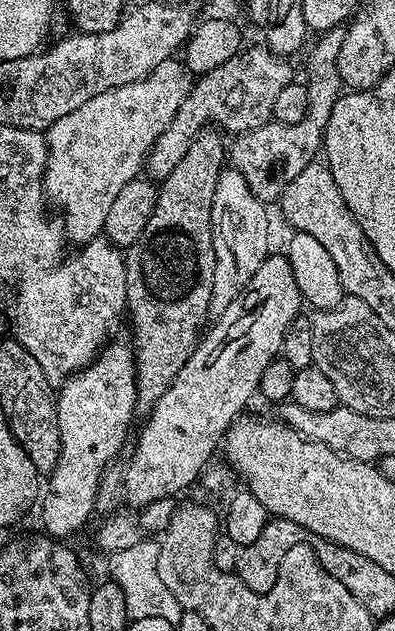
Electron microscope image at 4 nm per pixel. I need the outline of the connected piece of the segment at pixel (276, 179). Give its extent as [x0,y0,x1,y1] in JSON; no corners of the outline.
[230,25,344,203]

